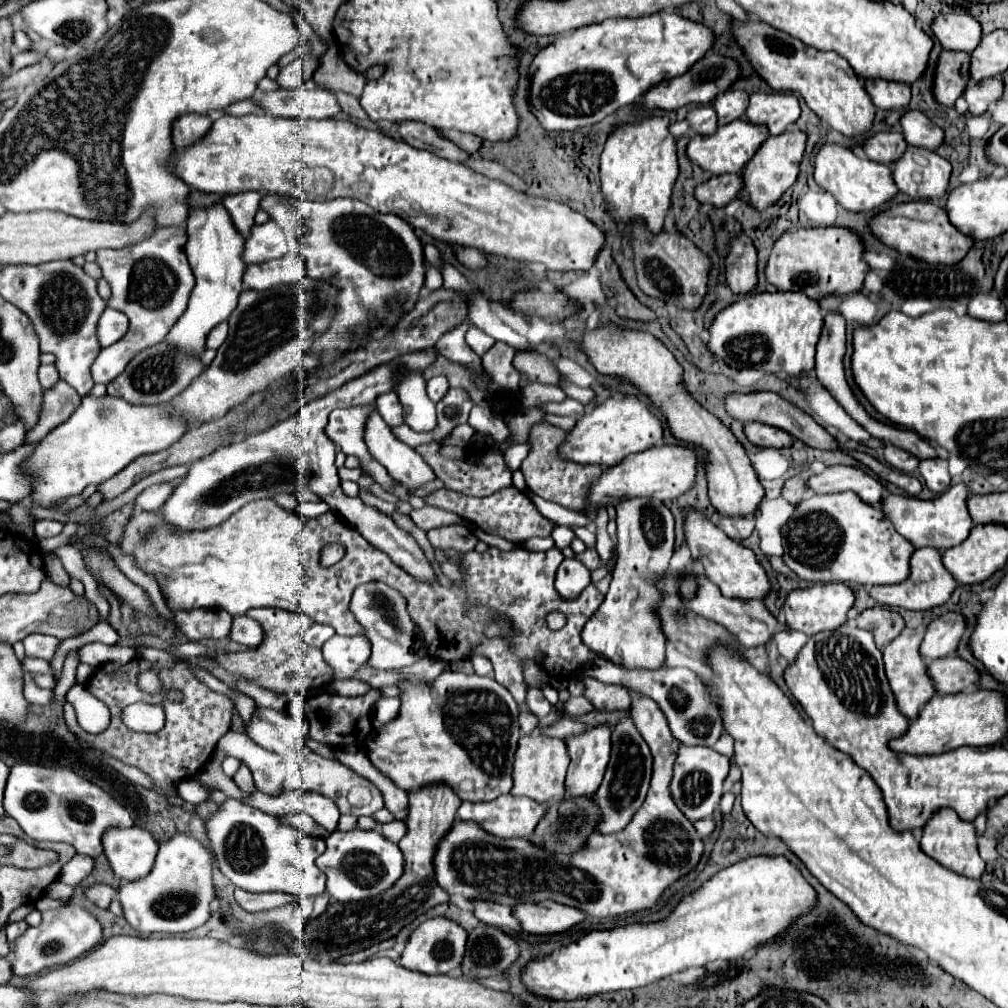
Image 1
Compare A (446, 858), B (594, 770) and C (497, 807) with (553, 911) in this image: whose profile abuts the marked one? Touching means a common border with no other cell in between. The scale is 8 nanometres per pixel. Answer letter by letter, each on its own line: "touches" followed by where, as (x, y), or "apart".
A: touches (551, 900)
B: apart
C: apart

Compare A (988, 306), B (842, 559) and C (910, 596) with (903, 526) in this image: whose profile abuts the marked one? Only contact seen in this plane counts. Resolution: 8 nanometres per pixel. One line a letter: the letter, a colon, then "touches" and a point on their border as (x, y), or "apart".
A: apart
B: touches (896, 529)
C: touches (930, 546)

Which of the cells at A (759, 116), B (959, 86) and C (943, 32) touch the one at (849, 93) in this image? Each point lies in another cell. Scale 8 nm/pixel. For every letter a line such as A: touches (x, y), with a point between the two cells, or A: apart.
A: touches (783, 91)
B: apart
C: apart

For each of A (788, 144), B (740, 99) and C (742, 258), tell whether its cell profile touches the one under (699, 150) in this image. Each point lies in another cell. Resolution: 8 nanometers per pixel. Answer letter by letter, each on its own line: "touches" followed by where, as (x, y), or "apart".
A: touches (754, 153)
B: touches (732, 121)
C: apart

